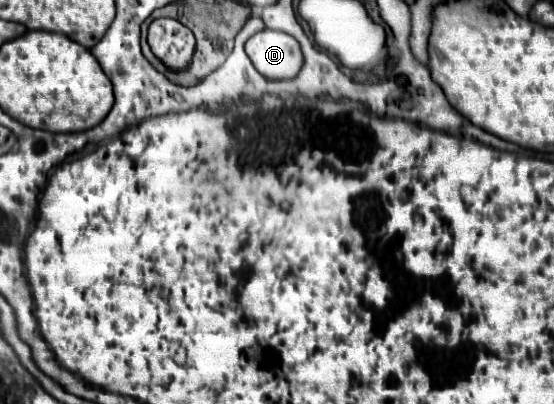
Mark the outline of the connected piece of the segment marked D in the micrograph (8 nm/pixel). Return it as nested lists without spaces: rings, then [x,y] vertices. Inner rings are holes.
[[[262,29],[246,41],[246,53],[268,79],[292,79],[302,67],[298,41],[282,31]]]

